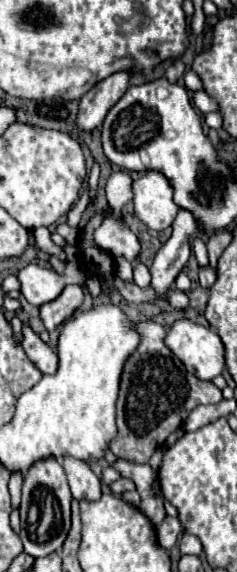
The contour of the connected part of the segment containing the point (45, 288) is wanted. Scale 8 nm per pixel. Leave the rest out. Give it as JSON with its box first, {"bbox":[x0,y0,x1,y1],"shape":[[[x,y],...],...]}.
{"bbox":[18,262,85,306],"shape":[[[68,262],[65,272],[67,273],[56,274],[54,270],[40,264],[28,264],[18,272],[20,292],[26,296],[26,300],[30,304],[42,306],[42,304],[54,300],[68,282],[79,282],[80,280],[81,285],[85,284],[85,272],[79,265]]]}

